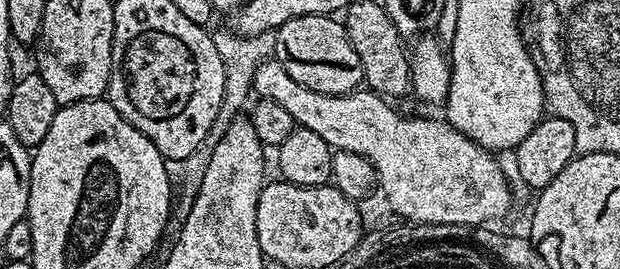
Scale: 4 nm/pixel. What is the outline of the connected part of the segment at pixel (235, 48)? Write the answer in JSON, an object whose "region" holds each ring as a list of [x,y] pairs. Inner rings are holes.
{"region":[[[227,29],[224,30],[215,31],[212,34],[214,48],[218,48],[218,57],[222,60],[222,68],[226,76],[226,84],[222,92],[222,103],[219,104],[218,115],[214,116],[214,124],[210,124],[210,129],[206,132],[205,139],[198,144],[198,148],[190,156],[165,159],[167,178],[171,182],[175,198],[172,202],[171,215],[178,222],[183,221],[186,217],[189,205],[194,201],[200,185],[202,185],[202,179],[217,145],[222,142],[222,138],[224,138],[226,130],[230,128],[231,122],[244,110],[244,101],[247,100],[248,94],[250,98],[253,93],[254,72],[258,72],[261,64],[269,61],[276,53],[275,33],[242,36],[241,34],[231,33]]]}

